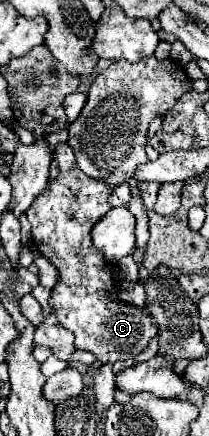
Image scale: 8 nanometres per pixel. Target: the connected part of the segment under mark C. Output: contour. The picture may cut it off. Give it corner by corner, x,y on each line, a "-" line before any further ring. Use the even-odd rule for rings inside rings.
67,141
55,145
55,161
59,165
57,179
35,199
31,209
27,209
35,247
59,271
59,281
51,291
49,303
55,307
59,323
75,333
77,349
95,353
101,363
135,359
149,341
157,337
157,325
147,307
135,307
133,303
111,297
119,275
115,267
97,253
91,241
91,227
111,209
111,185
87,177
77,167
75,153

